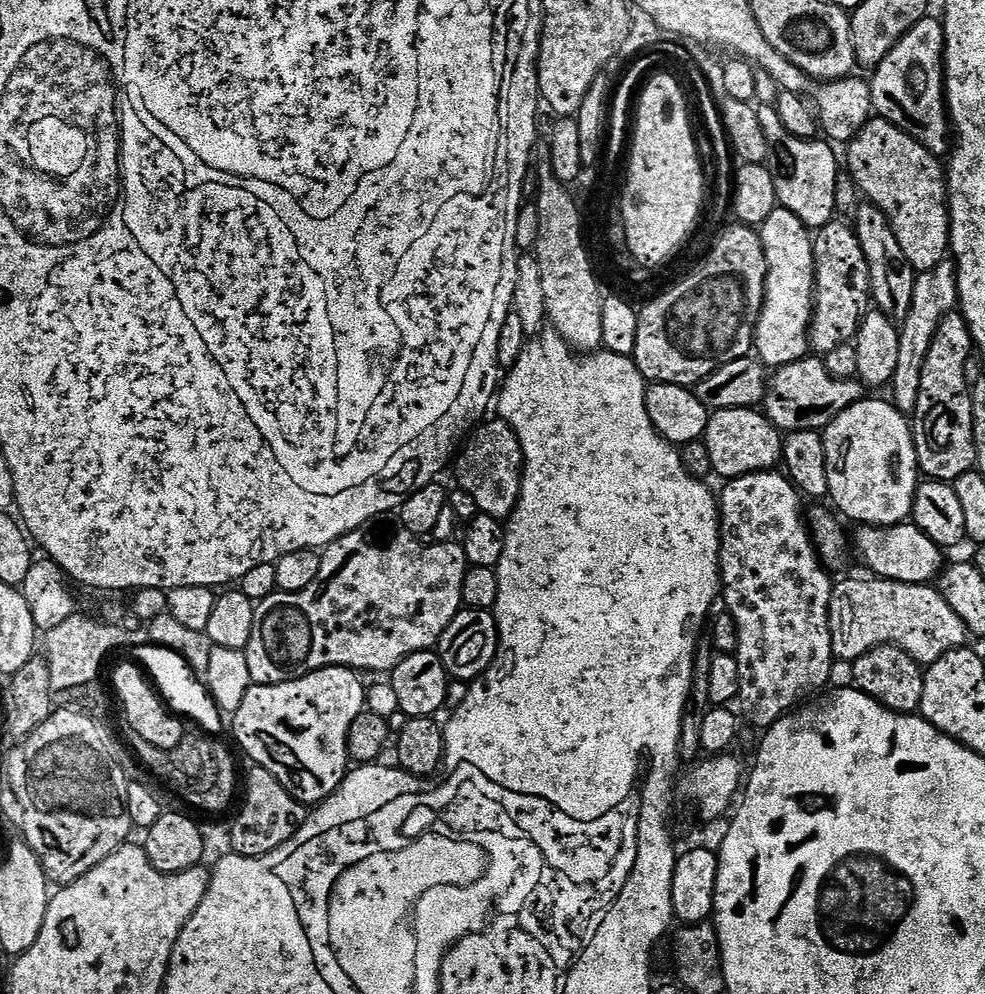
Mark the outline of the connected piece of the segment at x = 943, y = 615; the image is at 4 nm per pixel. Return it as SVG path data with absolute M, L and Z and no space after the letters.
M867 578L844 580L832 589L830 600L830 638L836 660L855 661L883 644L895 644L920 665L938 662L947 652L969 643L967 626L950 608L950 602L932 584L903 584L893 580Z

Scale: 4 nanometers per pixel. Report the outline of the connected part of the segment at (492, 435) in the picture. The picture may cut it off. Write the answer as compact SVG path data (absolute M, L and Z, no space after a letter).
M485 419L467 437L455 460L456 484L460 490L475 499L480 514L492 516L501 522L507 521L516 508L524 478L524 455L518 442L518 434L514 434L514 430L505 420Z

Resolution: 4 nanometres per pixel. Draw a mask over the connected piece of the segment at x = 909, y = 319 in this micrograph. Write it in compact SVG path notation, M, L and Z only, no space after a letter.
M946 259L932 272L922 272L916 277L914 286L914 302L910 306L910 314L902 321L900 328L900 345L898 346L898 370L894 370L894 378L890 385L891 403L899 412L915 413L918 406L918 390L922 390L922 366L926 366L926 354L930 354L930 342L938 330L938 326L946 318L946 314L957 311L960 302L956 265Z

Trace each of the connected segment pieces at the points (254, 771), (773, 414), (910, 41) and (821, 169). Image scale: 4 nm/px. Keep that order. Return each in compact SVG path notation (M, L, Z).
M249 767L248 781L242 784L244 805L232 824L231 851L238 856L265 856L290 842L300 832L306 819L305 805L289 794L286 786L265 768Z
M809 354L803 360L790 362L790 366L782 366L771 373L768 394L764 398L762 408L772 425L780 429L781 433L801 432L807 428L823 430L830 422L834 422L834 418L838 418L838 414L842 414L842 410L854 406L860 400L865 399L865 396L865 385L861 384L859 379L843 380L832 376L830 370L826 370L823 359Z
M932 19L918 21L871 73L872 107L879 119L888 120L937 158L944 158L953 147L954 129L944 94L944 26Z
M771 104L759 105L758 119L762 122L762 130L766 130L768 146L774 157L776 199L779 207L790 210L790 214L800 219L809 230L819 230L833 223L837 215L835 187L838 186L842 173L841 161L840 164L836 161L837 149L820 138L803 140L790 134L790 130L782 126L782 118L778 118L776 109Z

